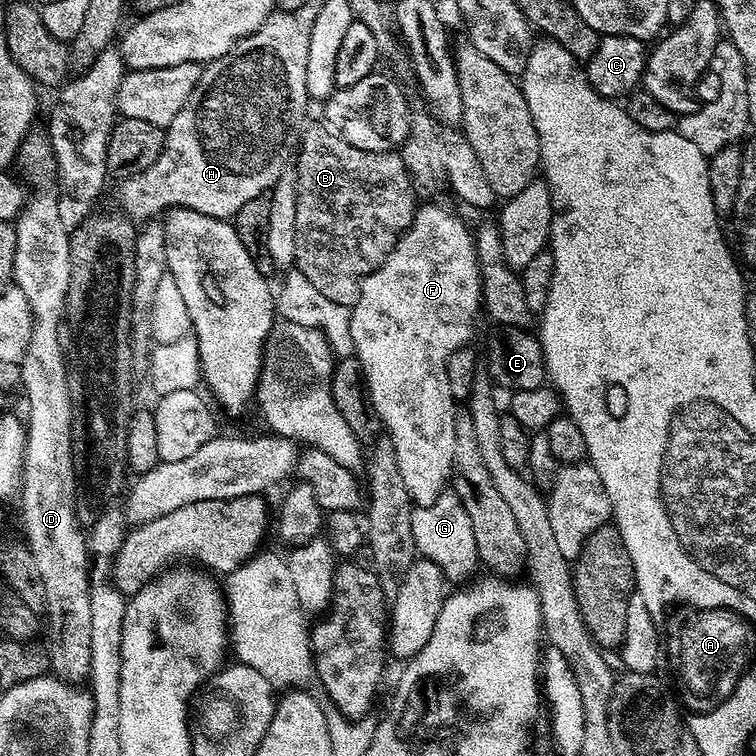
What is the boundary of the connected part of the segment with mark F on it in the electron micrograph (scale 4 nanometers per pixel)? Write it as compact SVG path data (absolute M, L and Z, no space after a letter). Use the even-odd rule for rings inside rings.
M421 203L416 210L412 224L400 236L394 250L384 259L382 266L374 270L360 283L358 302L351 307L350 335L353 338L354 358L360 364L364 375L364 386L368 389L368 398L378 414L387 439L391 440L396 457L398 470L402 470L402 482L406 482L406 490L410 494L413 505L418 508L430 506L449 487L454 476L454 438L456 437L456 413L458 402L450 394L450 378L446 378L446 362L450 354L459 348L469 347L473 343L472 335L476 332L476 319L482 316L482 301L480 299L480 263L476 257L476 242L470 228L467 228L444 204Z

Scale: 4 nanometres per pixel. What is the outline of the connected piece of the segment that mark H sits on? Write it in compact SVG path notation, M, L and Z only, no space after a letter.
M310 2L306 6L302 6L302 10L273 11L272 15L266 18L266 22L262 22L262 26L258 26L258 30L254 30L254 34L242 38L225 56L211 61L201 71L200 81L194 90L194 94L190 94L186 106L182 106L182 110L178 110L178 114L174 114L174 122L170 122L167 126L164 134L164 149L162 154L158 154L158 162L154 162L154 166L150 166L146 170L142 170L142 174L125 176L119 181L119 207L132 221L151 221L153 218L159 217L165 210L173 207L198 210L198 214L206 214L210 218L231 221L236 212L242 210L242 206L246 206L246 202L264 196L275 186L278 178L284 173L284 169L293 163L300 147L302 129L306 124L304 111L307 110L308 104L310 105L310 97L306 90L306 54L310 54L310 33L314 31L314 18L318 18L319 9L319 3Z

